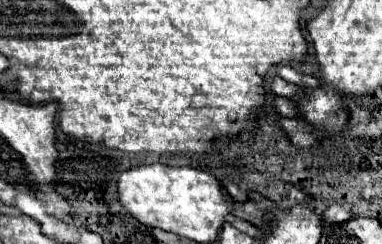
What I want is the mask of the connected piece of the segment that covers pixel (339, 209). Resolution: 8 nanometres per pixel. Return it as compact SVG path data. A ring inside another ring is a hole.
M333 202L333 204L323 212L323 222L325 222L325 224L347 222L349 218L353 218L353 214L351 214L351 204L339 204L339 202Z

